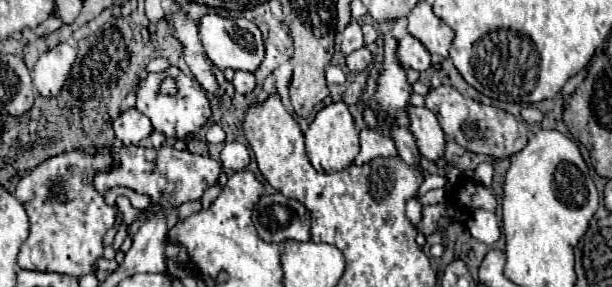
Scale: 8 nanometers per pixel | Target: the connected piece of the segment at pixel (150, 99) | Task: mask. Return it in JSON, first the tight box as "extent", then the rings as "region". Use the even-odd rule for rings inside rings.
{"extent":[136,66,212,140],"region":[[[170,66],[164,72],[158,74],[148,74],[144,80],[138,82],[138,90],[136,90],[136,110],[146,114],[152,122],[154,132],[164,134],[166,138],[178,138],[184,140],[190,134],[196,134],[202,126],[206,126],[206,122],[212,116],[212,108],[210,108],[210,100],[206,98],[206,92],[202,90],[202,86],[192,78],[186,76],[180,68]],[[166,76],[174,76],[178,78],[178,94],[176,96],[158,96],[158,86]]]}

